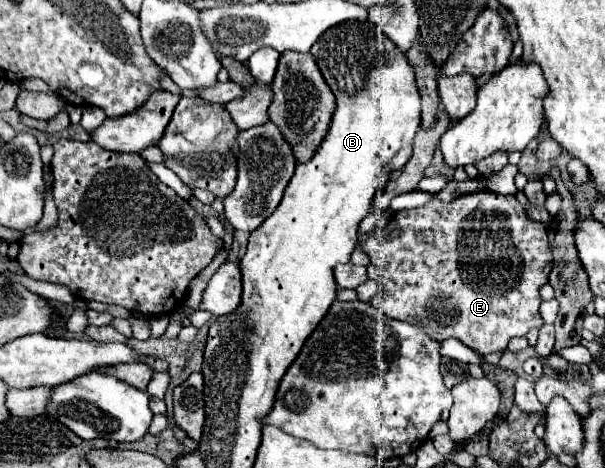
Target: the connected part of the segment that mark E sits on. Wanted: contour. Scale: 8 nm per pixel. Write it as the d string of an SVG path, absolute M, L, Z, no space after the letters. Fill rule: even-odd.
M483 190L483 192L475 192L475 194L467 194L461 196L449 204L443 204L439 200L433 200L421 208L413 208L413 210L401 210L397 212L385 226L375 228L365 244L363 244L365 252L369 254L371 262L377 266L379 270L379 292L377 296L371 300L383 314L397 318L397 320L405 320L405 322L413 322L419 324L421 328L429 328L425 330L429 338L443 342L447 338L457 338L461 340L465 346L469 346L471 350L475 350L477 354L489 354L489 352L501 352L507 348L507 342L513 336L525 336L529 330L539 328L541 316L539 316L539 304L541 304L541 296L539 296L539 288L543 284L547 284L547 276L551 272L551 250L549 250L549 236L547 236L547 228L541 222L535 222L529 218L527 210L519 204L519 200L515 196L503 196L503 194L495 194L491 190Z

